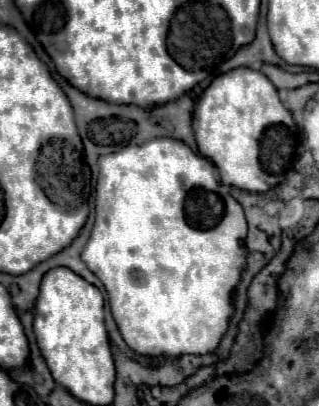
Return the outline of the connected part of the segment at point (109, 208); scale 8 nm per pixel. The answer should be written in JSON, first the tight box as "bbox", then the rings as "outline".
{"bbox":[81,137,247,355],"outline":[[[157,137],[157,139],[145,141],[143,145],[127,145],[117,153],[109,153],[105,157],[99,157],[95,225],[93,225],[91,237],[81,253],[81,259],[105,285],[113,319],[115,319],[125,343],[133,351],[137,351],[141,355],[185,355],[185,353],[203,355],[203,353],[215,351],[223,333],[227,331],[227,323],[229,323],[229,317],[233,313],[231,291],[239,283],[239,275],[241,275],[241,269],[245,265],[245,255],[247,255],[245,247],[241,247],[241,239],[245,239],[245,235],[247,235],[247,221],[245,221],[243,209],[229,193],[221,191],[221,183],[219,183],[219,175],[217,175],[215,165],[207,157],[193,153],[181,141]]]}

